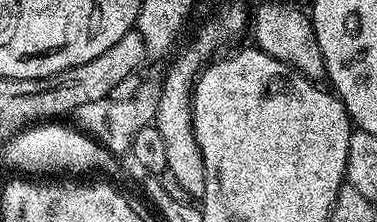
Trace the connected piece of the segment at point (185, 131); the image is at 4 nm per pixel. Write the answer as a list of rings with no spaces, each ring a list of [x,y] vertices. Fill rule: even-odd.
[[[200,39],[196,43],[196,51],[188,51],[181,59],[173,61],[168,76],[163,76],[162,79],[158,111],[154,120],[158,133],[162,133],[162,142],[166,144],[167,171],[174,173],[174,177],[185,187],[186,193],[190,193],[196,201],[203,200],[206,193],[206,165],[202,161],[202,149],[198,149],[198,137],[192,124],[192,88],[205,62],[204,55],[210,54],[215,47],[214,40]]]

